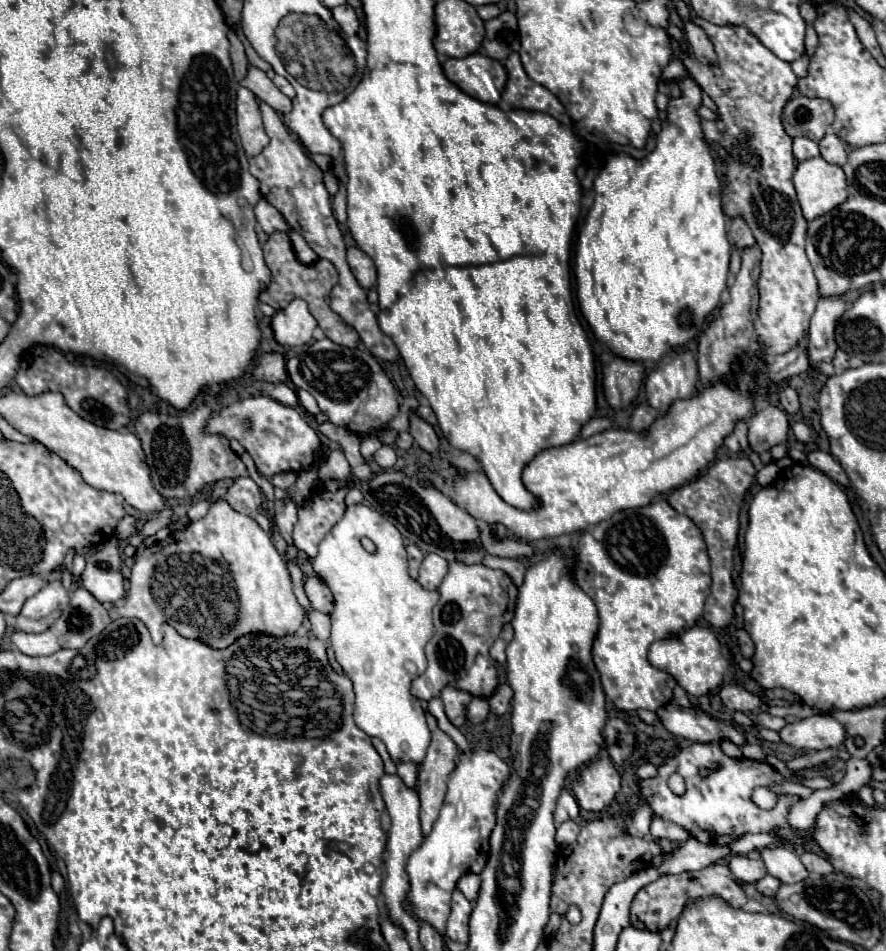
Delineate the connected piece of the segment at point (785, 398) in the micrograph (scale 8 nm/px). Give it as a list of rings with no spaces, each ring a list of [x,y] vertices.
[[[783,386],[779,390],[779,400],[781,400],[781,406],[785,408],[785,412],[789,414],[797,414],[799,412],[799,400],[797,400],[797,392],[789,386]]]

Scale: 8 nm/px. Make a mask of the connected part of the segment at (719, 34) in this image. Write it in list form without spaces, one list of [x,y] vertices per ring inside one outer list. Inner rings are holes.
[[[693,16],[693,22],[705,30],[717,54],[715,64],[709,66],[703,66],[697,58],[689,58],[683,64],[717,104],[717,120],[701,120],[701,130],[715,160],[719,160],[717,148],[727,150],[727,164],[719,168],[719,176],[727,180],[721,192],[721,206],[729,218],[741,216],[749,224],[761,250],[761,274],[757,282],[759,320],[755,322],[757,342],[765,354],[785,354],[807,336],[809,318],[819,300],[817,278],[805,254],[807,220],[803,218],[793,188],[793,172],[797,166],[791,152],[793,140],[781,124],[783,106],[793,94],[797,76],[793,76],[789,62],[769,52],[747,28],[715,26],[699,16]],[[739,142],[745,142],[747,150],[757,156],[757,168],[739,160],[735,152],[735,144]]]

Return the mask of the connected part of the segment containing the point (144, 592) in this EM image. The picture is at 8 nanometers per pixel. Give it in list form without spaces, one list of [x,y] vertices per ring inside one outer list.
[[[217,500],[205,518],[191,522],[187,528],[145,548],[141,556],[135,556],[129,598],[123,606],[111,608],[109,616],[113,620],[123,616],[139,618],[149,628],[155,644],[161,642],[161,624],[167,622],[185,638],[197,638],[211,648],[227,648],[239,636],[251,632],[267,632],[275,636],[295,632],[305,618],[305,610],[293,594],[291,576],[269,534],[255,522],[255,518],[235,512],[225,500]]]

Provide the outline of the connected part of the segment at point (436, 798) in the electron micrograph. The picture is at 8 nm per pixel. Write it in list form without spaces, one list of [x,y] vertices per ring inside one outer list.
[[[429,712],[427,724],[433,740],[427,748],[427,756],[419,766],[417,776],[417,794],[421,800],[421,828],[425,836],[431,832],[431,826],[439,816],[447,792],[447,778],[455,768],[455,756],[459,756],[457,744],[437,726],[435,716],[431,716]]]

